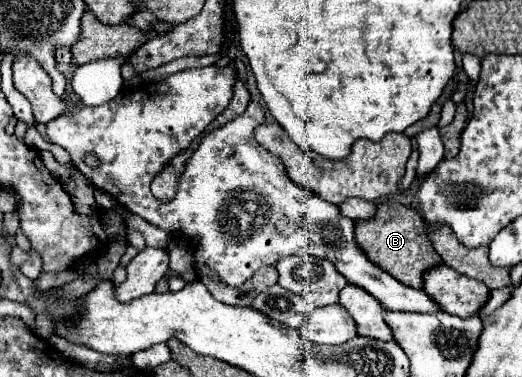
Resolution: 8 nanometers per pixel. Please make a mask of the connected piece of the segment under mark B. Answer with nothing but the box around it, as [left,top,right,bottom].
[356,200,442,288]

